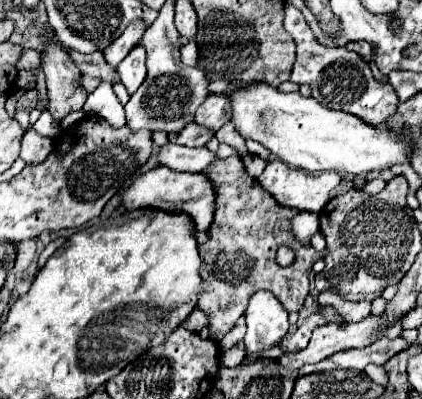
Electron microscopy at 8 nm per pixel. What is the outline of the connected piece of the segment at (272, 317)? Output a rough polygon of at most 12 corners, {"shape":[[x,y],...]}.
{"shape":[[259,290],[245,310],[247,354],[273,348],[289,330],[275,294]]}

